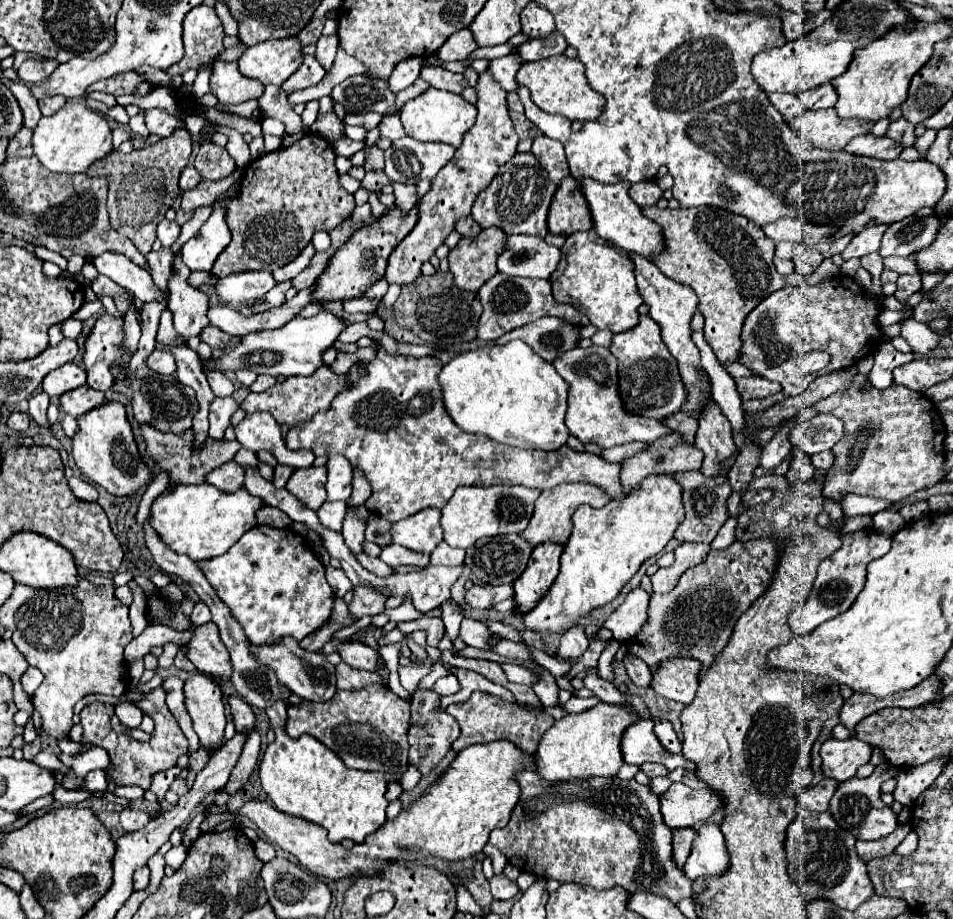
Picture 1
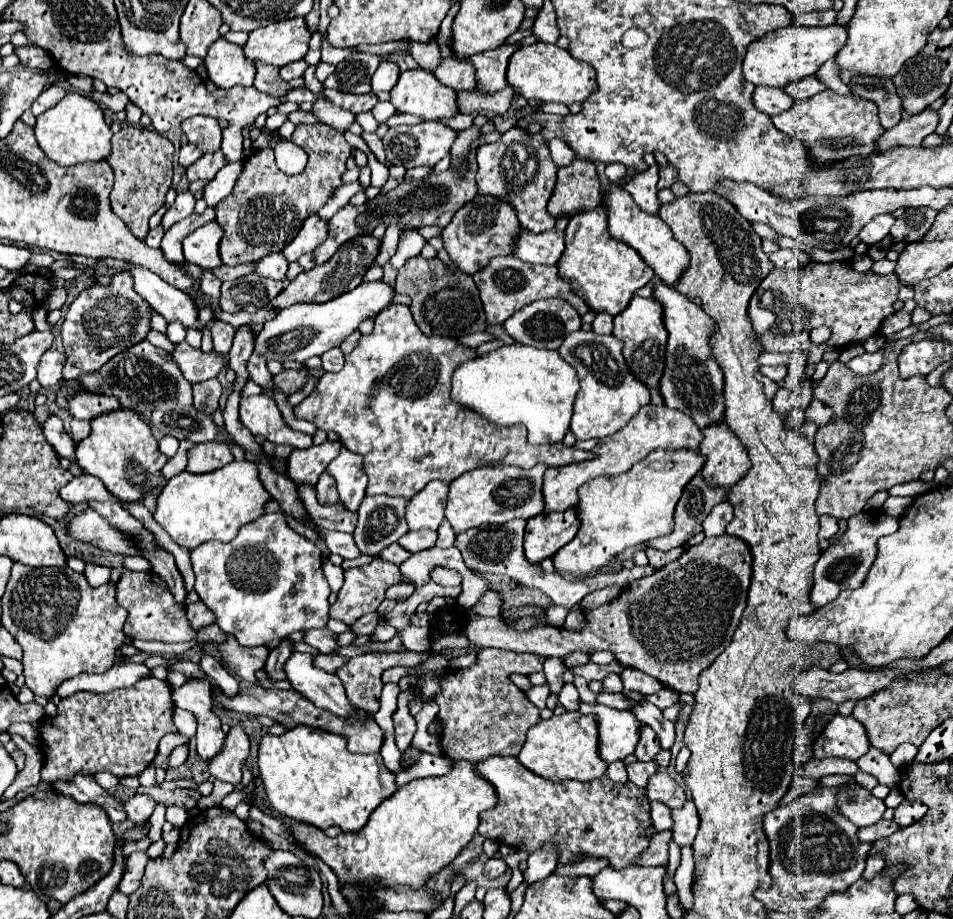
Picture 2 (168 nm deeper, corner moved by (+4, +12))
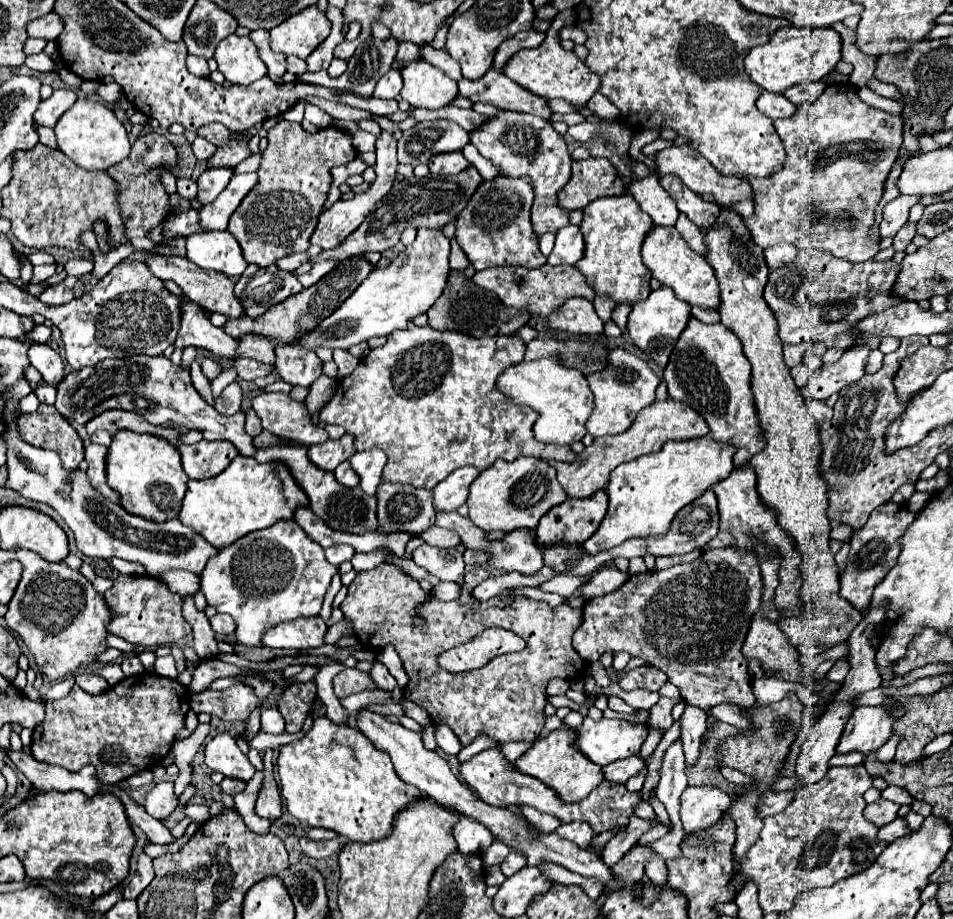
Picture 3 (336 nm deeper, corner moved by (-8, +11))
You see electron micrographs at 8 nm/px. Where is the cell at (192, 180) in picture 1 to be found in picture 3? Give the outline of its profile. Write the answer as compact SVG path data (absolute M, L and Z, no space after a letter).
M197 137L197 139L193 141L193 153L195 153L195 157L201 159L201 161L207 161L215 151L217 151L217 147L215 147L213 143L201 139L201 137Z

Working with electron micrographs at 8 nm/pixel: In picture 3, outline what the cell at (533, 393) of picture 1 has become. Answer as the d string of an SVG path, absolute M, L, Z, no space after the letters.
M559 355L535 361L521 361L505 369L497 379L497 387L513 405L531 407L539 413L539 419L533 425L535 437L539 441L571 445L585 437L585 421L593 411L593 393L585 375L573 367L567 367Z

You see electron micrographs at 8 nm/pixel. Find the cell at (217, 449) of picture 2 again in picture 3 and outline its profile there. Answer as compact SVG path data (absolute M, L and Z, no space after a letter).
M199 441L195 445L179 445L179 453L181 453L181 463L185 473L191 479L207 479L207 477L215 477L217 473L221 473L235 455L239 455L239 451L235 449L235 445L231 445L229 441Z

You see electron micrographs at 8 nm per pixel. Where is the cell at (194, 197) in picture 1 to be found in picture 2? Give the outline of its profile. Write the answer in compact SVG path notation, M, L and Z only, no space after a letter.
M223 152L203 154L195 164L191 164L187 168L187 178L189 178L189 182L195 182L195 180L213 180L215 174L225 164L227 164L227 158L223 156Z

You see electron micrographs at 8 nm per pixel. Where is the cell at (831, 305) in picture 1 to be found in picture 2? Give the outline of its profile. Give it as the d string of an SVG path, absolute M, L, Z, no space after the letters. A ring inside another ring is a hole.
M811 262L809 266L799 268L799 270L779 270L779 268L773 268L773 270L767 274L767 278L757 286L755 294L751 296L751 302L749 302L749 318L751 318L751 324L753 324L755 332L759 334L759 338L761 338L761 342L763 342L763 346L765 346L767 352L795 352L795 350L799 350L799 348L809 348L809 364L817 364L817 362L821 360L825 348L829 348L829 346L845 348L845 346L849 346L849 344L857 344L857 342L861 342L861 340L867 340L867 338L875 336L877 330L881 328L881 322L893 312L893 304L899 300L899 296L897 296L899 286L901 286L901 282L897 280L895 274L881 276L881 274L875 274L873 270L867 270L867 272L855 272L847 262L831 262L831 264L817 264L817 262ZM823 324L829 326L833 334L831 334L831 338L829 338L827 344L813 344L813 342L809 340L809 332L811 332L813 328L817 328L817 326L823 326Z

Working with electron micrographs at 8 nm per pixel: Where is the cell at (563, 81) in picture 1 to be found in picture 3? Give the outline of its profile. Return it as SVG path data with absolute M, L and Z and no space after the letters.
M573 9L569 11L560 11L552 20L545 41L537 47L537 49L523 49L519 51L515 57L509 59L509 63L505 65L503 73L515 81L517 85L521 85L523 89L543 97L543 99L563 99L575 107L585 105L597 91L599 91L599 75L591 73L587 69L587 65L573 53L573 51L565 51L559 45L559 31L577 20L577 13Z

